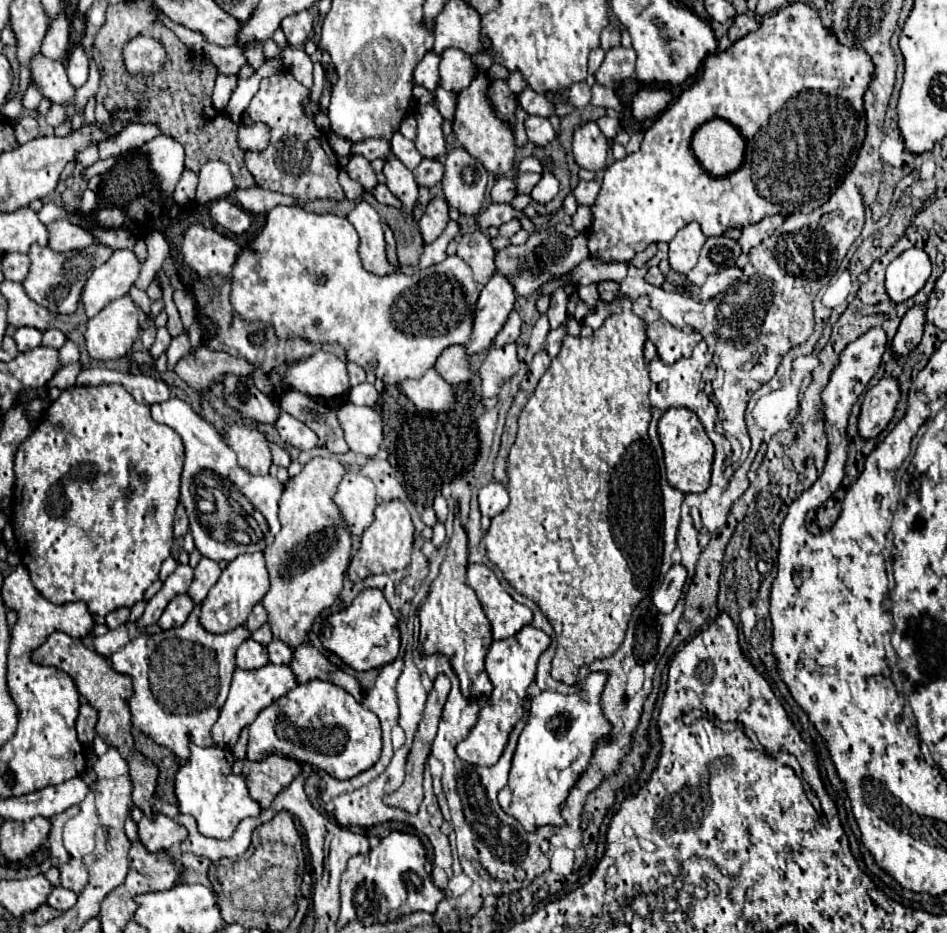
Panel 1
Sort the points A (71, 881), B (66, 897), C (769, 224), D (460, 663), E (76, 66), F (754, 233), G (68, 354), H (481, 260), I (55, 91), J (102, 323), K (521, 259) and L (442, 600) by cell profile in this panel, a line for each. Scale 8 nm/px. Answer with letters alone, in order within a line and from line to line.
A
B
C F
D L
E
G
H
I
J
K

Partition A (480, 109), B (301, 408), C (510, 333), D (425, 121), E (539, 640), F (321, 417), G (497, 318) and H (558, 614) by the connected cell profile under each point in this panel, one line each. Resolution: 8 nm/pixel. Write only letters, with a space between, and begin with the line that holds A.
A
B F
C
D
E
G
H

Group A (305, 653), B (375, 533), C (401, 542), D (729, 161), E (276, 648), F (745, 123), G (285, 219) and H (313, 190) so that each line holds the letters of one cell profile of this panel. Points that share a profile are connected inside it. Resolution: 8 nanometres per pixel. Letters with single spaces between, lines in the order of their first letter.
A
B C
D
E
F
G
H

